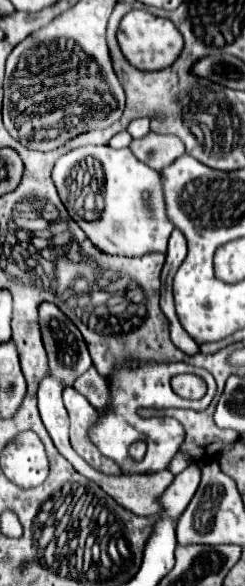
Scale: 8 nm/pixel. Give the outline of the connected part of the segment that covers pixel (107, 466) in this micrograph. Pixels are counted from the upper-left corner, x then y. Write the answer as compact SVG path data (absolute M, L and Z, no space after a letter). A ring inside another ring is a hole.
M73 387L64 389L63 402L69 415L69 436L73 449L97 471L103 471L103 473L121 473L117 463L113 463L107 457L103 457L99 453L99 449L95 449L95 445L91 445L91 441L87 437L89 423L99 415L97 409L93 409L89 405L89 401L83 399Z

